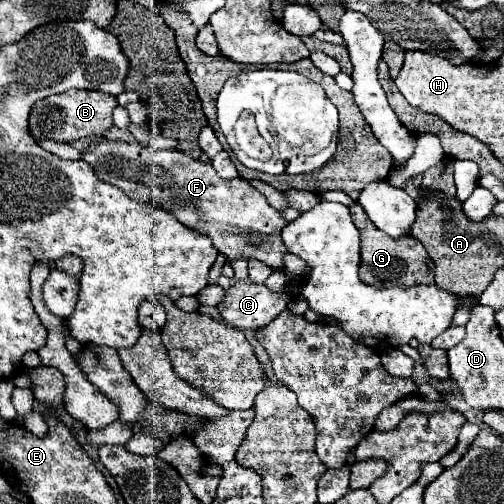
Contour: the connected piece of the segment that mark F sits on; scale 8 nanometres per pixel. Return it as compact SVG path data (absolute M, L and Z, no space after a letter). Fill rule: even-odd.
M108 138L92 140L90 146L84 150L82 160L92 166L92 170L96 172L96 176L102 182L118 186L132 200L138 200L138 202L152 200L158 206L162 206L166 212L174 214L184 226L208 234L212 238L212 242L216 244L216 250L220 254L224 254L228 260L256 258L256 260L268 264L272 270L284 272L284 258L282 256L288 254L288 250L284 248L280 234L288 222L284 220L284 214L274 210L266 202L266 198L256 188L252 188L252 184L248 180L244 180L244 178L224 180L216 174L216 170L212 168L210 162L194 160L180 150L170 150L170 148L160 150L154 146L144 146L140 142L116 142L116 140L108 140Z

